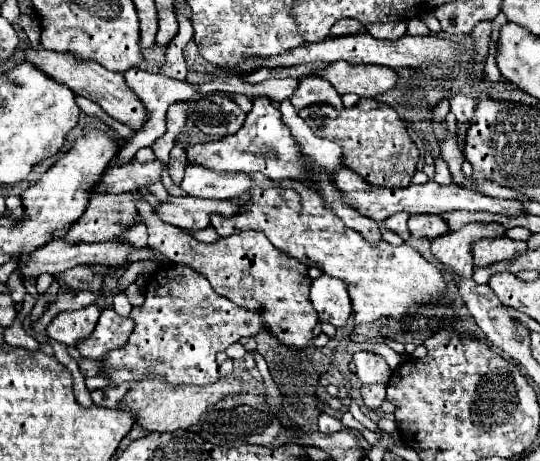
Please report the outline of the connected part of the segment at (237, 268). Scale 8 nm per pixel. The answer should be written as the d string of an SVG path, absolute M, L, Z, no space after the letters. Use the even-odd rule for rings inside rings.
M139 199L139 215L145 219L145 225L149 229L151 249L163 253L177 265L187 265L195 271L201 271L209 279L215 293L231 299L233 303L243 305L247 309L261 307L261 317L267 329L281 343L299 349L311 347L313 329L319 319L317 311L309 301L311 279L303 263L275 249L273 243L257 231L243 231L227 239L219 239L215 243L201 243L195 237L191 237L191 233L163 223L145 199Z

